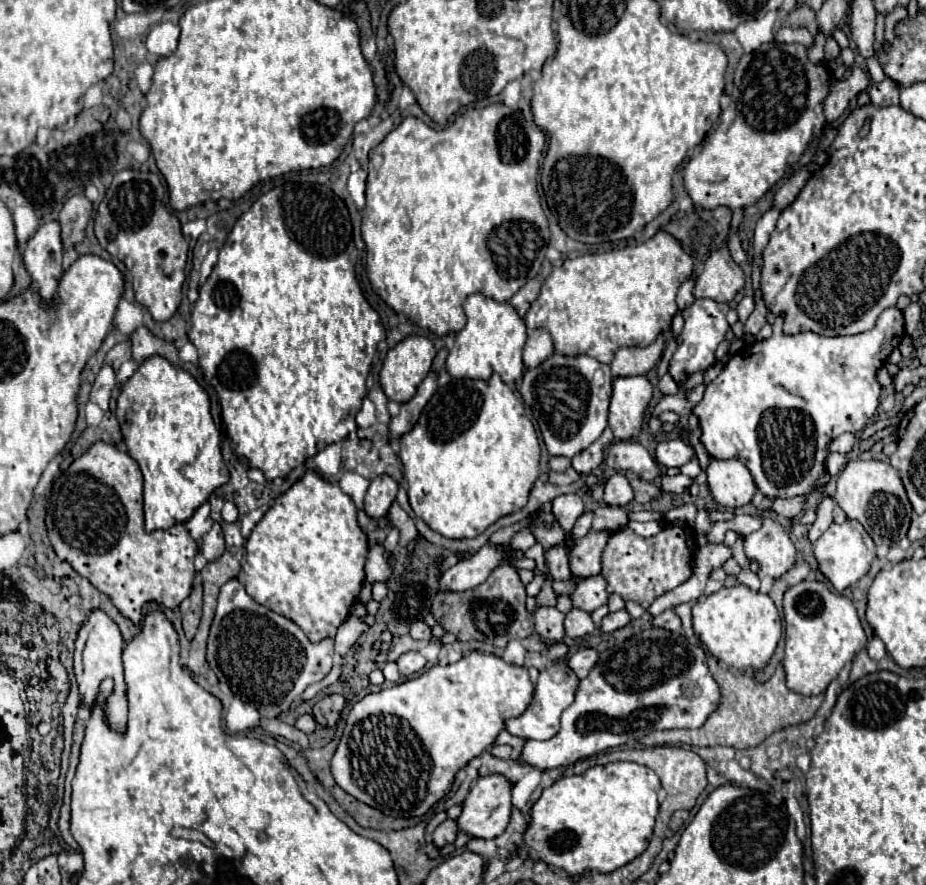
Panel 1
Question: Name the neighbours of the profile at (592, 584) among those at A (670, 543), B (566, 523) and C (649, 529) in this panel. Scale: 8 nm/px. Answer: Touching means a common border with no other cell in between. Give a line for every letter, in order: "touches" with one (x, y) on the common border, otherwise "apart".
A: touches (605, 583)
B: apart
C: apart

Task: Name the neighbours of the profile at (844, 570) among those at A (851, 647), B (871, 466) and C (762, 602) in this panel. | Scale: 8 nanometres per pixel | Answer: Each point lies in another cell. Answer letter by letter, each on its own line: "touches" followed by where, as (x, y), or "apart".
A: touches (835, 590)
B: touches (864, 529)
C: apart

